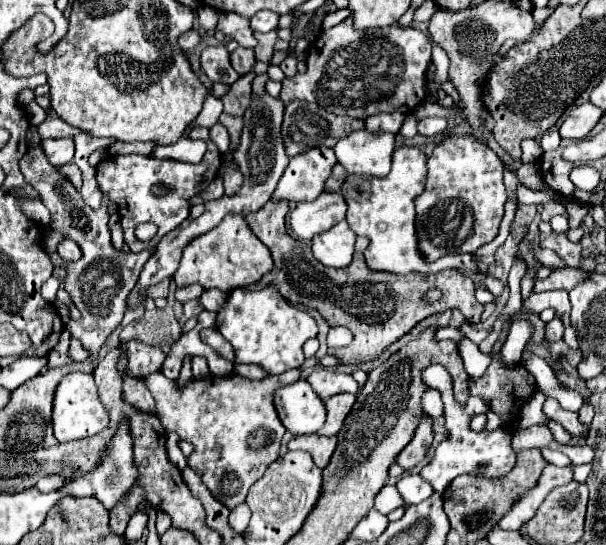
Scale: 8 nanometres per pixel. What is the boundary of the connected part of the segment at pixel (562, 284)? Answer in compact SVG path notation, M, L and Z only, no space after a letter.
M569 267L565 271L553 271L547 279L535 281L533 293L553 291L553 289L571 289L571 287L575 287L583 279L585 279L585 271L581 271L581 269L571 269Z

